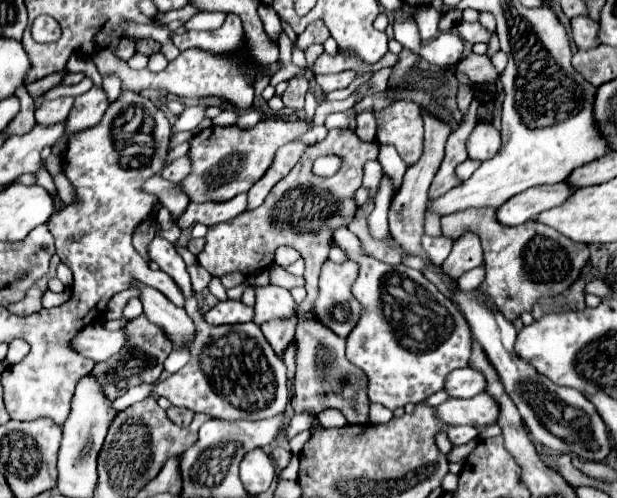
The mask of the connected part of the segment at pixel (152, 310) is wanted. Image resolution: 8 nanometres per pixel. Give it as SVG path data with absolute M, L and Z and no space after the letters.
M133 282L133 286L139 290L139 300L143 302L143 312L147 320L159 326L173 344L173 350L165 360L165 370L175 374L191 358L189 344L193 342L197 328L187 312L173 306L173 302L169 302L157 288L151 288L143 282Z

